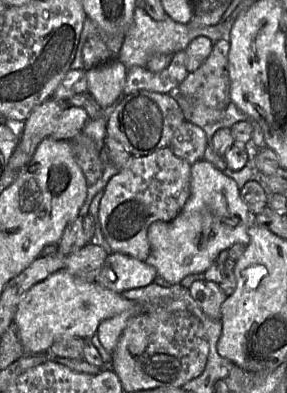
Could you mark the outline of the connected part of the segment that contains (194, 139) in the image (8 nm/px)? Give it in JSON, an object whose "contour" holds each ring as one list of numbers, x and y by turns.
{"contour":[[185,121,175,131,170,149,191,165,202,160,208,145,206,133,194,123]]}

